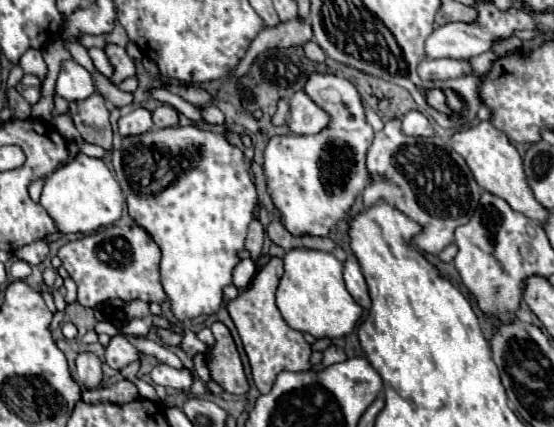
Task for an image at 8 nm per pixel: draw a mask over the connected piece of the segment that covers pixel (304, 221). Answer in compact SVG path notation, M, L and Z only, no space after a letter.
M313 74L305 84L307 96L329 114L329 124L305 142L289 142L285 136L273 136L263 152L263 174L267 192L281 214L281 222L293 236L327 236L337 222L347 216L355 198L381 176L369 174L365 154L373 140L373 128L367 124L361 96L355 86L333 74Z

